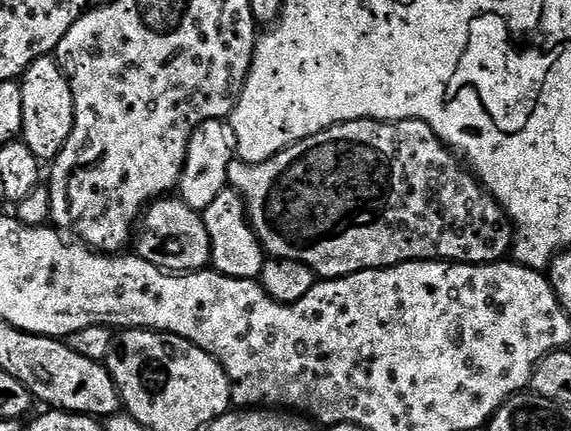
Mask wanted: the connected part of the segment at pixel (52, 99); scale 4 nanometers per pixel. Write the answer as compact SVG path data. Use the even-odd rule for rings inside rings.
M54 57L39 58L26 70L19 82L21 88L21 104L25 115L22 142L39 158L40 163L50 164L65 148L65 140L69 140L69 132L73 132L75 123L75 105L73 92L67 75L55 61Z

